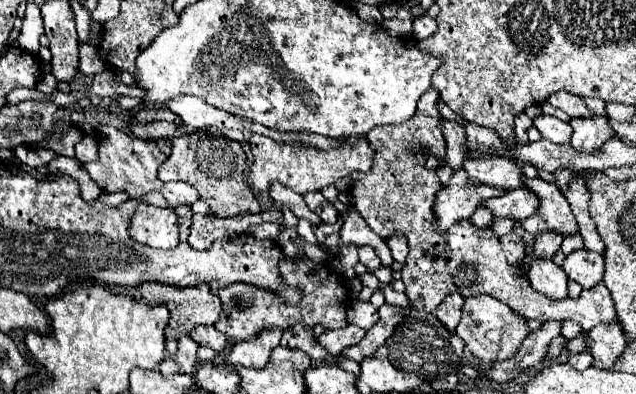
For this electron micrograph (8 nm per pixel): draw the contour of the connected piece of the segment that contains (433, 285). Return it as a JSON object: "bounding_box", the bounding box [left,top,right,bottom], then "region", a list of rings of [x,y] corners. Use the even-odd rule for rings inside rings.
{"bounding_box":[351,87,615,331],"region":[[[429,87],[417,101],[415,115],[403,125],[383,125],[371,129],[369,143],[375,149],[373,167],[367,173],[351,173],[351,195],[353,209],[365,219],[365,223],[387,241],[393,233],[403,233],[409,243],[409,255],[401,271],[405,283],[405,293],[415,309],[425,313],[435,313],[439,303],[451,295],[459,293],[463,299],[475,295],[491,295],[507,303],[525,319],[545,321],[577,321],[585,331],[591,331],[599,323],[611,323],[615,319],[615,305],[609,289],[599,283],[591,291],[581,291],[577,299],[549,299],[539,295],[527,275],[523,273],[525,241],[517,233],[497,235],[491,227],[477,229],[471,219],[455,223],[447,231],[437,231],[437,217],[433,213],[435,195],[441,189],[437,169],[427,169],[425,161],[429,155],[445,159],[445,139],[441,131],[441,115],[437,109],[439,91]],[[411,147],[427,149],[427,155],[413,155]]]}

